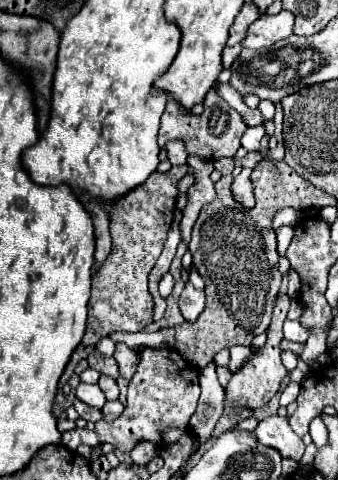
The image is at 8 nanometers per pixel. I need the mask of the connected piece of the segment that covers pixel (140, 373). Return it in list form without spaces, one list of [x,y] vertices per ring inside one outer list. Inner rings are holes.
[[[142,345],[142,347],[136,347],[134,351],[138,353],[140,363],[128,385],[128,403],[124,413],[112,423],[98,421],[94,429],[76,427],[72,431],[64,431],[62,443],[68,449],[76,449],[82,443],[92,447],[100,443],[110,443],[114,445],[114,449],[130,453],[136,447],[136,443],[142,443],[142,441],[150,441],[158,449],[162,449],[180,441],[184,435],[188,435],[190,417],[196,409],[198,395],[200,395],[198,371],[190,367],[174,349],[168,349],[168,347],[156,349],[156,347]]]

